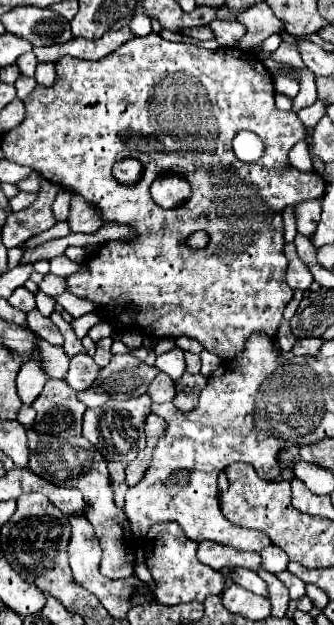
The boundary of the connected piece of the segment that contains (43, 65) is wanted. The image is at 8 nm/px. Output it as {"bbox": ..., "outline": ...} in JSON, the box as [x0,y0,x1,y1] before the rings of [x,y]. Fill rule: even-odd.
{"bbox":[35,62,55,86],"outline":[[[39,62],[37,72],[35,72],[35,80],[39,84],[51,86],[55,82],[55,66],[53,66],[53,62]]]}

